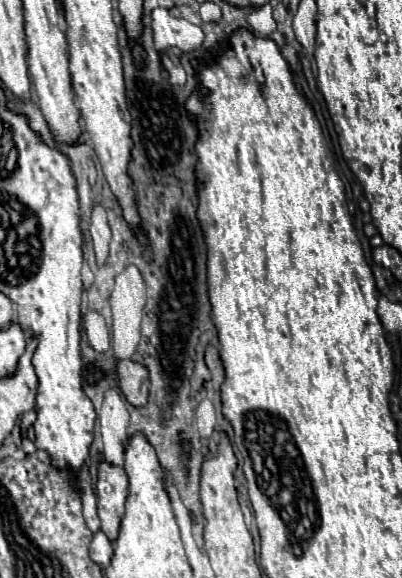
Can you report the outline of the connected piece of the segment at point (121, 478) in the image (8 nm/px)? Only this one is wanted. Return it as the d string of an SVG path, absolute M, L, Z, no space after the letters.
M106 461L98 467L98 517L102 531L110 541L118 537L120 521L124 517L124 503L128 497L128 477L120 467Z

